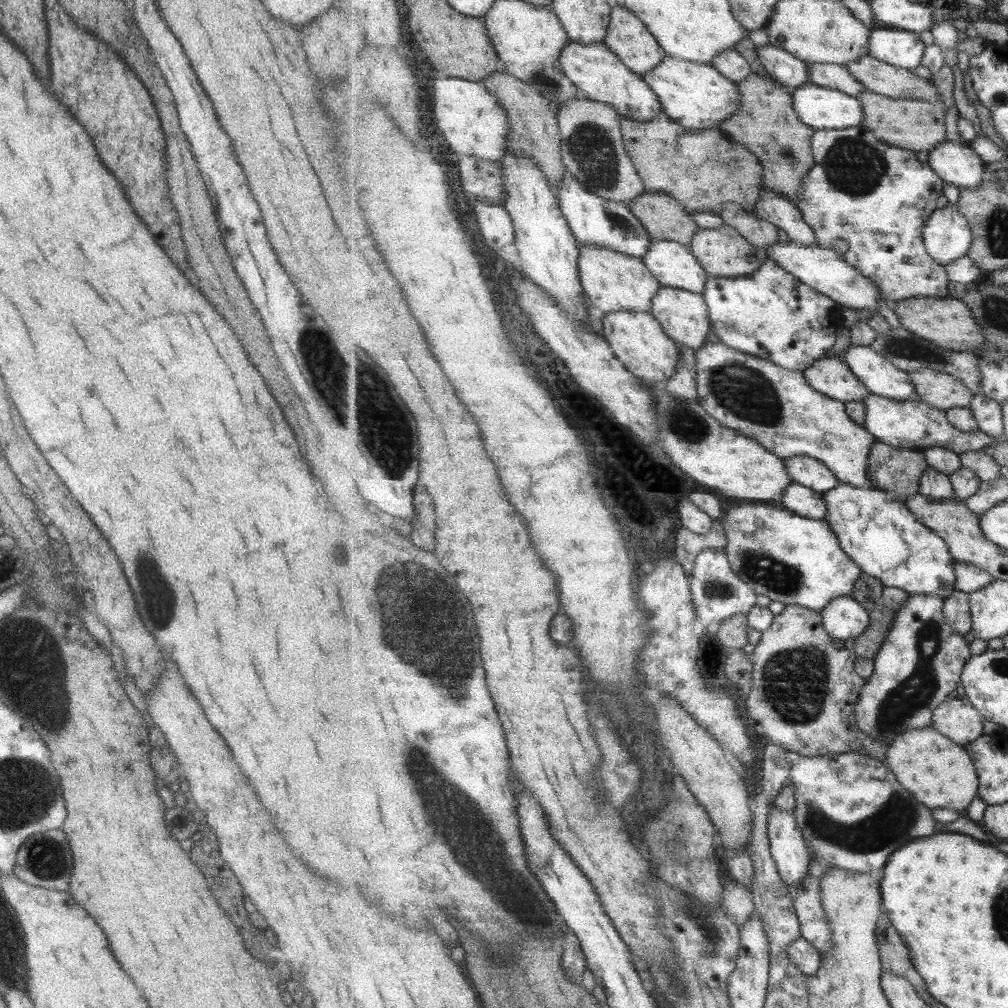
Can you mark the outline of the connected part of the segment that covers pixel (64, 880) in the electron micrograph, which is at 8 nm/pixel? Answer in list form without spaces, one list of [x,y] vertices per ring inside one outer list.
[[[52,828],[28,836],[16,852],[14,875],[29,886],[39,886],[47,890],[68,892],[68,882],[72,873],[72,852],[61,828]]]

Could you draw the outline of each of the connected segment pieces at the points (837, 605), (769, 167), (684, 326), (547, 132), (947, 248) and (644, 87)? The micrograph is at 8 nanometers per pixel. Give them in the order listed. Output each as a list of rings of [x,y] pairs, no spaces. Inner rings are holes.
[[[852,595],[835,598],[821,613],[826,631],[836,639],[856,639],[870,625],[870,611]]]
[[[752,72],[745,80],[736,82],[738,91],[742,95],[742,106],[731,118],[723,120],[718,127],[735,141],[742,142],[759,158],[763,165],[764,186],[790,199],[798,206],[802,197],[802,178],[815,166],[814,151],[811,144],[815,129],[803,123],[795,111],[794,97],[791,91],[775,83],[773,79]]]
[[[662,286],[653,301],[654,305],[651,307],[651,313],[658,318],[666,333],[679,346],[687,345],[698,351],[703,345],[707,344],[705,340],[707,340],[709,330],[712,330],[712,320],[710,319],[710,310],[707,306],[704,293],[695,294],[688,290]]]
[[[502,70],[484,78],[486,87],[494,94],[502,108],[507,112],[510,123],[508,134],[509,150],[515,155],[525,155],[535,159],[539,168],[547,175],[555,190],[562,185],[562,178],[567,174],[562,159],[562,134],[558,125],[558,111],[555,102],[545,98],[540,90],[526,84],[520,78]]]
[[[957,204],[937,209],[924,228],[927,253],[939,264],[968,257],[972,240],[969,221]]]
[[[571,41],[563,48],[561,61],[567,78],[578,86],[585,98],[614,106],[621,118],[651,122],[663,113],[662,102],[650,83],[631,70],[605,43],[591,46]]]

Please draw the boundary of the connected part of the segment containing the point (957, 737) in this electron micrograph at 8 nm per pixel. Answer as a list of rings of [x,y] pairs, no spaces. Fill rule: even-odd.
[[[954,696],[935,709],[933,728],[959,744],[972,744],[984,736],[983,719],[967,696]]]

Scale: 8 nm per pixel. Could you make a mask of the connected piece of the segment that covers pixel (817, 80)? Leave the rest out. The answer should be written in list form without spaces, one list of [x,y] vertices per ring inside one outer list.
[[[808,63],[808,77],[809,83],[840,90],[855,97],[866,90],[845,65]]]

